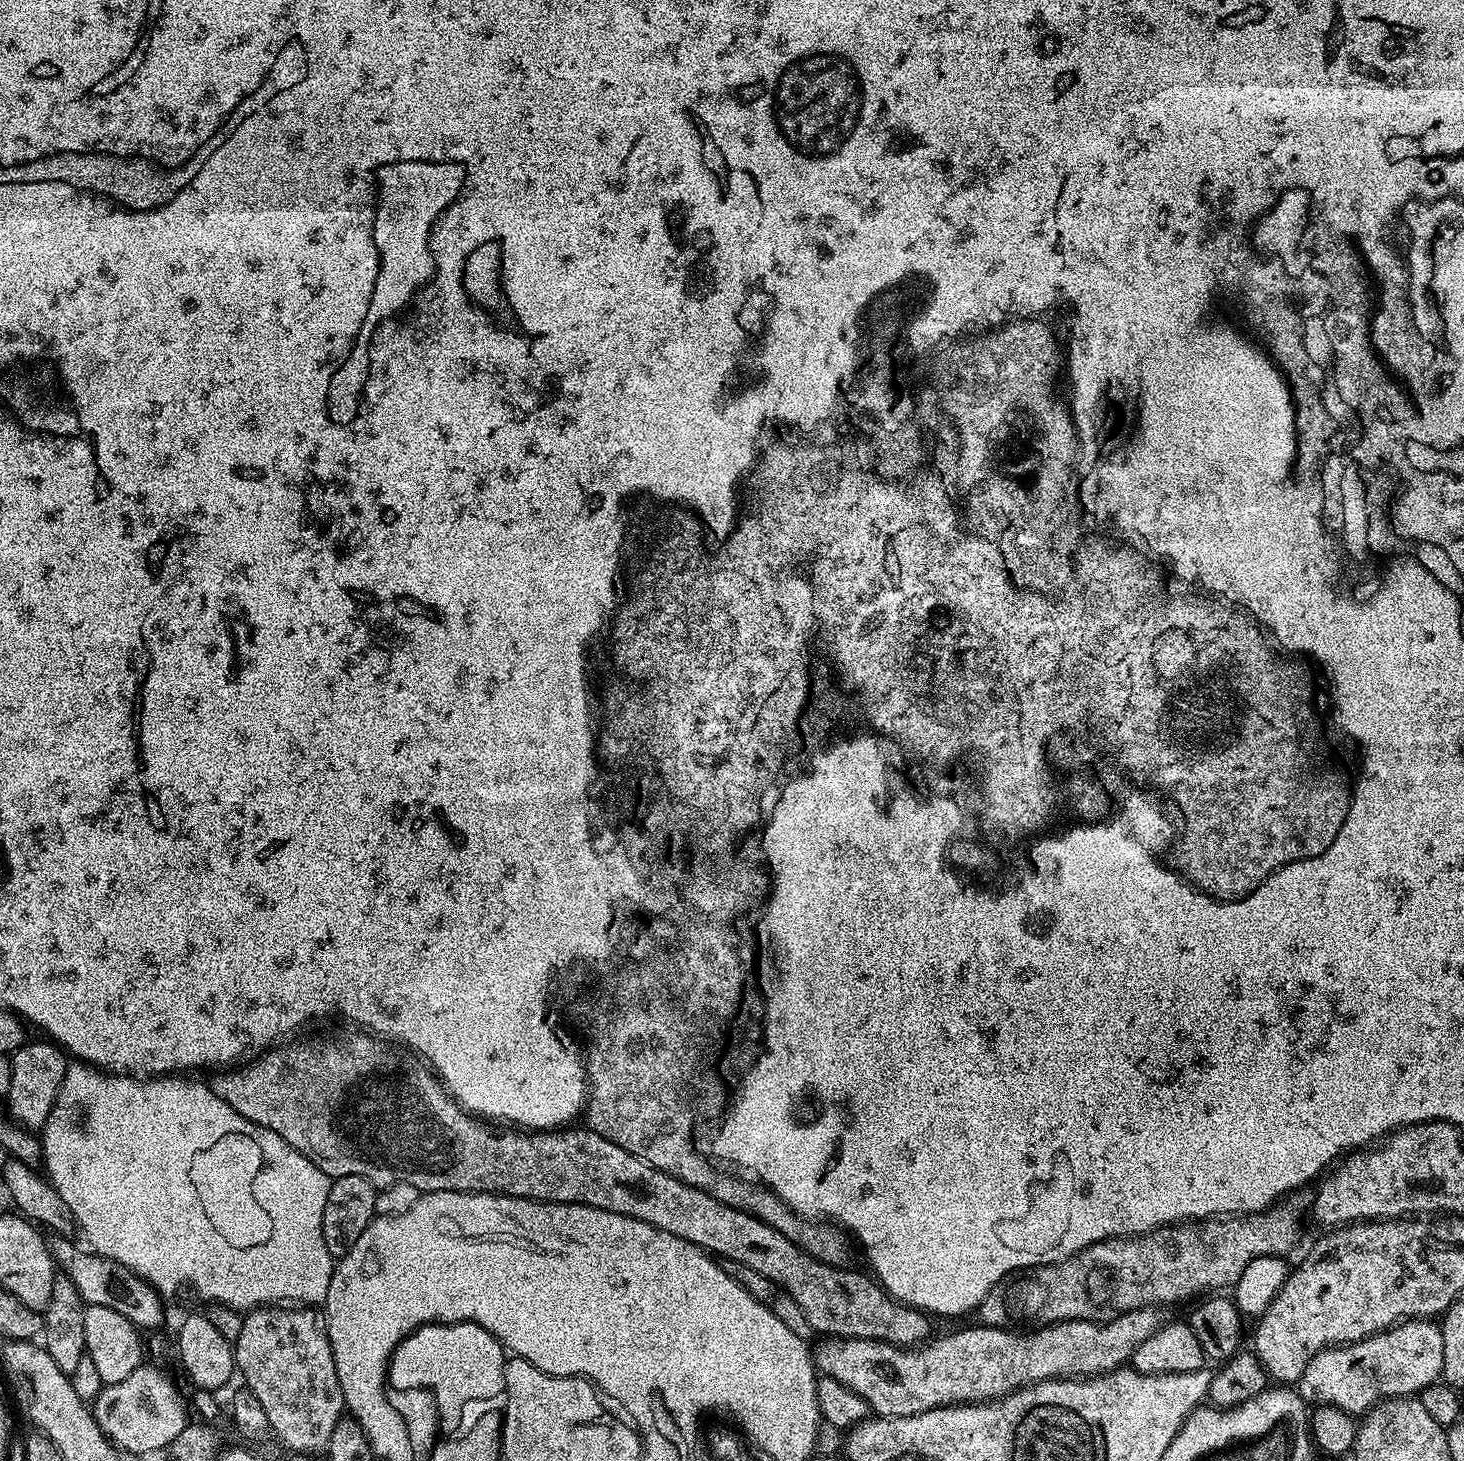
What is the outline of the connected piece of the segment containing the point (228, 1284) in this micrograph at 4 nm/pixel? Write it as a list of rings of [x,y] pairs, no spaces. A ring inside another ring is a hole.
[[[83,1062],[69,1063],[66,1074],[64,1075],[64,1081],[60,1087],[60,1093],[56,1099],[54,1110],[42,1129],[42,1143],[44,1146],[42,1168],[46,1173],[52,1188],[58,1190],[58,1194],[62,1194],[62,1202],[66,1202],[66,1206],[70,1206],[72,1217],[76,1221],[79,1231],[81,1233],[84,1231],[85,1238],[92,1243],[89,1244],[91,1251],[95,1252],[98,1256],[105,1256],[116,1262],[122,1262],[122,1264],[130,1269],[130,1271],[141,1276],[146,1282],[153,1284],[157,1292],[165,1298],[171,1298],[171,1296],[178,1295],[179,1292],[189,1284],[202,1299],[213,1300],[216,1304],[225,1304],[228,1308],[244,1308],[243,1310],[251,1310],[261,1306],[276,1306],[281,1302],[299,1302],[304,1306],[323,1305],[326,1294],[330,1290],[330,1278],[332,1277],[332,1270],[334,1267],[334,1259],[330,1254],[330,1250],[327,1249],[326,1238],[323,1237],[323,1210],[326,1209],[327,1195],[330,1194],[330,1188],[333,1181],[321,1168],[314,1166],[314,1162],[310,1162],[310,1158],[306,1158],[298,1150],[291,1148],[279,1134],[272,1132],[268,1128],[258,1126],[246,1118],[242,1118],[242,1114],[238,1114],[238,1110],[234,1110],[222,1098],[218,1098],[218,1094],[214,1094],[207,1083],[199,1084],[196,1080],[188,1079],[192,1078],[189,1078],[184,1074],[165,1074],[155,1078],[141,1078],[136,1074],[113,1074],[99,1068],[94,1068],[91,1064]]]

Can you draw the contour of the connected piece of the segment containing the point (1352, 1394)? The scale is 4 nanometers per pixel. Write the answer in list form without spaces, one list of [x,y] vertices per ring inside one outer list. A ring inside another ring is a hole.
[[[1413,1318],[1386,1332],[1376,1332],[1365,1340],[1323,1348],[1304,1367],[1298,1391],[1309,1405],[1332,1405],[1345,1414],[1363,1414],[1382,1400],[1416,1396],[1426,1386],[1437,1383],[1443,1371],[1444,1333],[1441,1325],[1428,1318]]]

